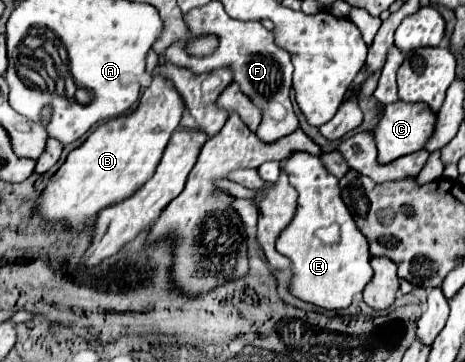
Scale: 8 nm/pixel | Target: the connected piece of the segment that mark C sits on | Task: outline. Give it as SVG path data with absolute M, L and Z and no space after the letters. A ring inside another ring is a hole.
M397 101L397 103L385 105L383 115L381 115L381 119L379 119L379 123L373 131L379 165L381 163L387 165L387 163L395 161L397 157L403 157L403 155L409 155L409 153L415 153L415 151L423 149L423 145L431 137L433 129L435 129L435 113L431 113L429 107L423 105L423 103Z

